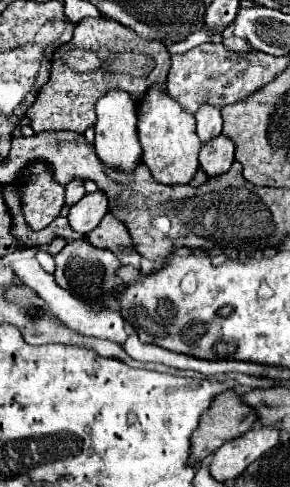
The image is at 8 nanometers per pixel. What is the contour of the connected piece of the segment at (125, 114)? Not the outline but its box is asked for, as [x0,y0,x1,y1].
[96,90,142,174]

